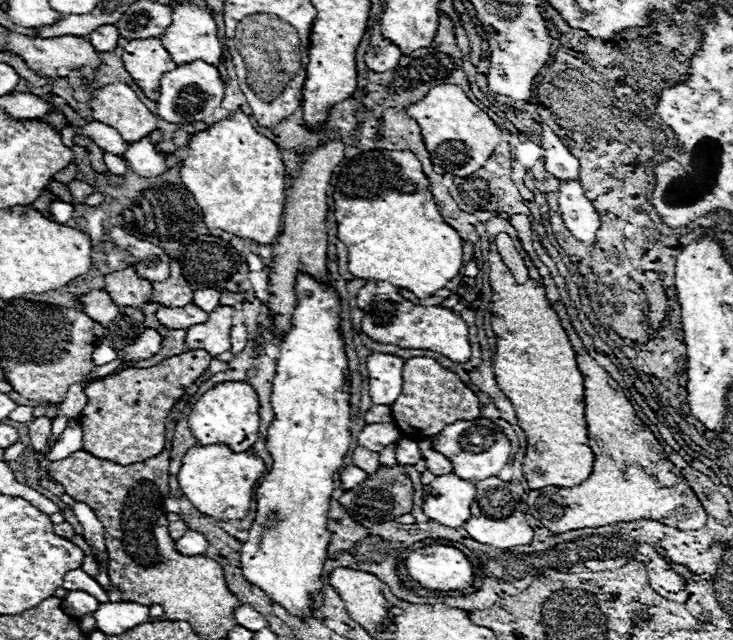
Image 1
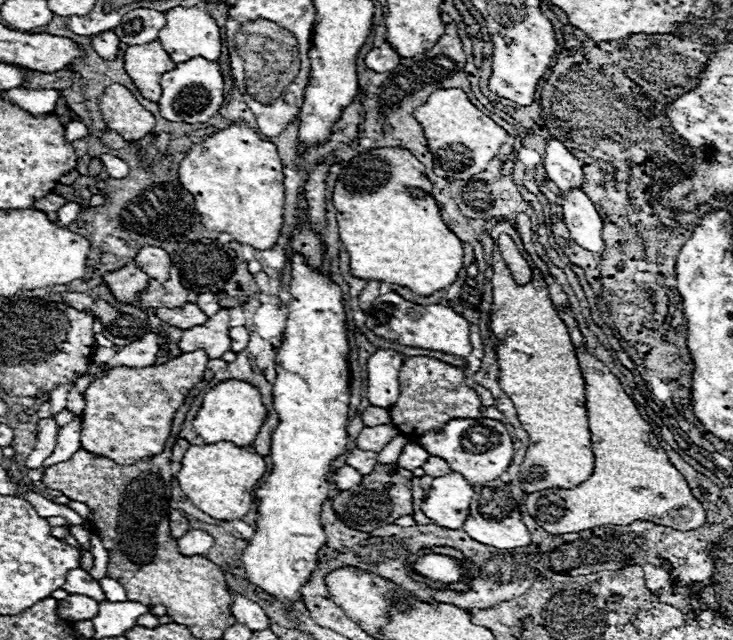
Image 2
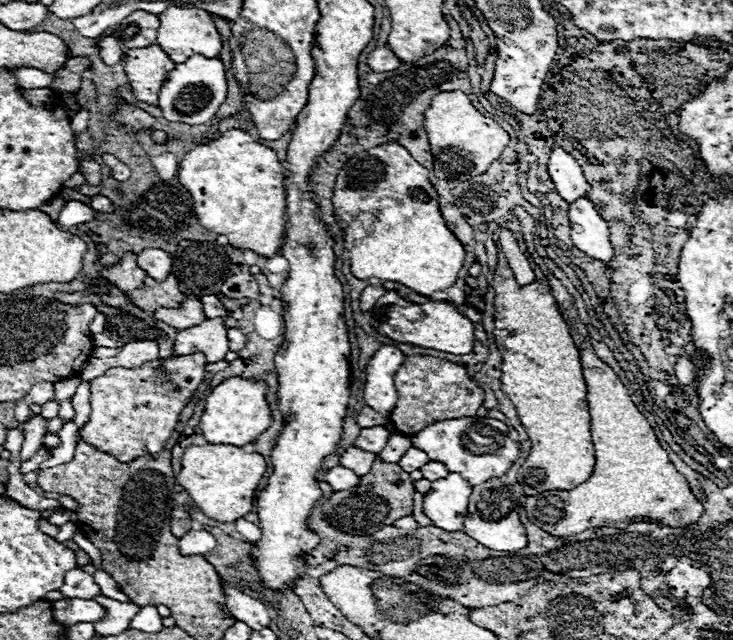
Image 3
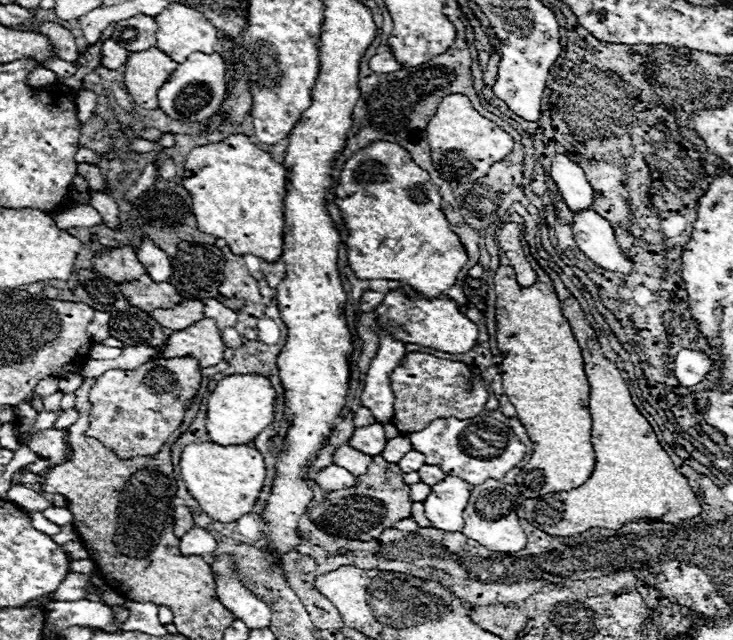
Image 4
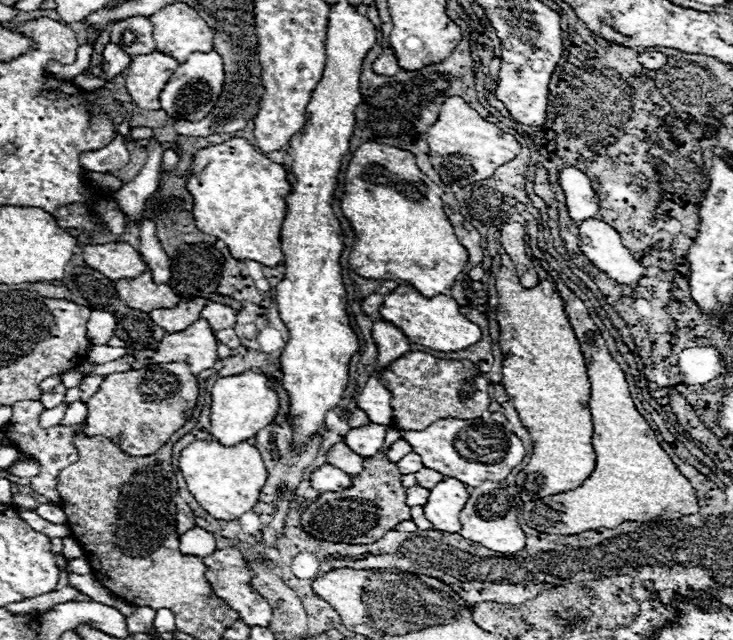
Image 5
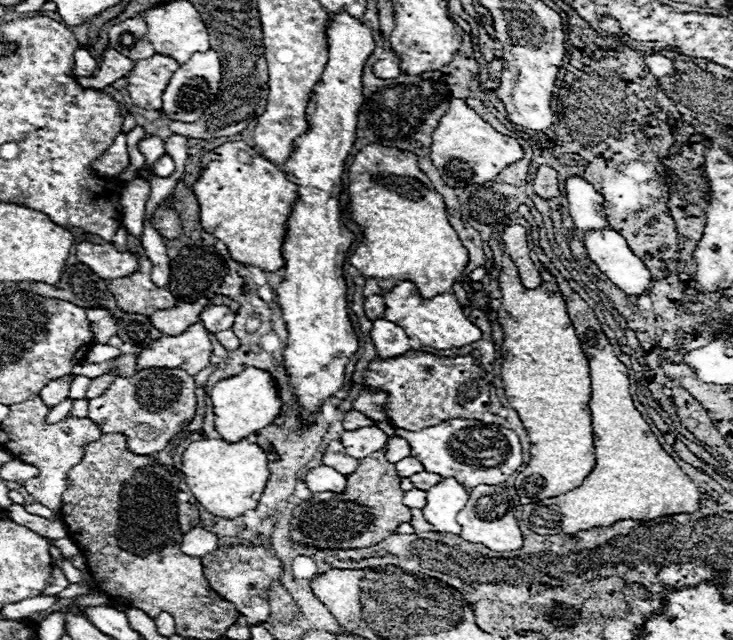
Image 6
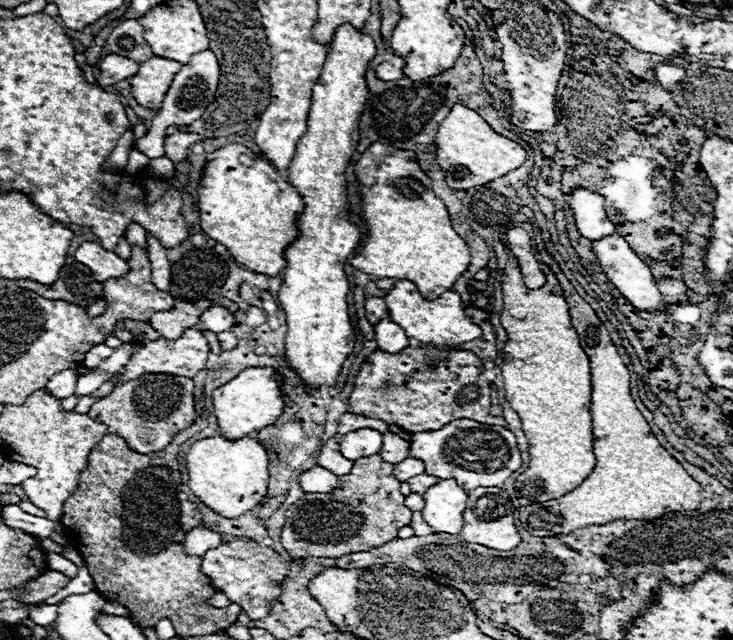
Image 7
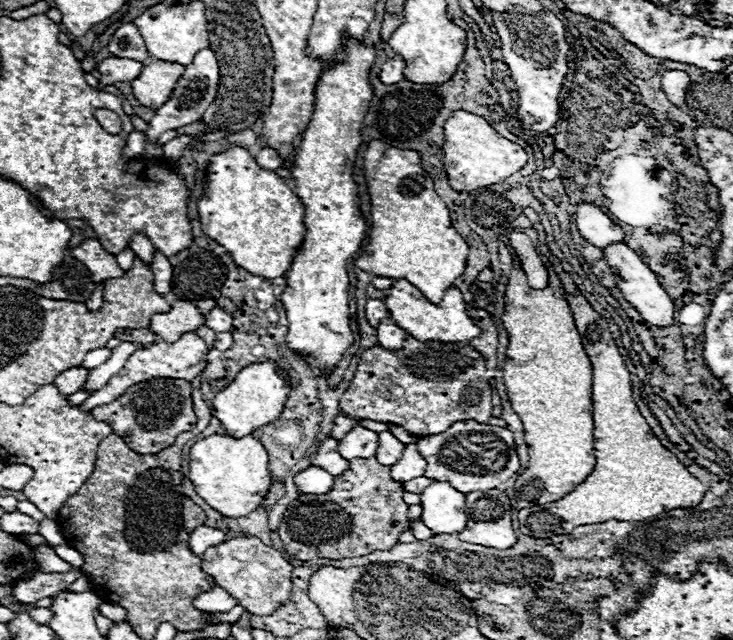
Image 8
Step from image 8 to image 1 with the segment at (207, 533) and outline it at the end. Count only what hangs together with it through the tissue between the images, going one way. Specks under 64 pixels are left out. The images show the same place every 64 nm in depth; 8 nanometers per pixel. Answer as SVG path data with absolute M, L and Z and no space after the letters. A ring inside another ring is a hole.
M188 530L182 538L176 540L176 550L180 550L180 554L184 556L196 556L196 554L204 554L208 548L208 540L204 534L196 532L196 530Z

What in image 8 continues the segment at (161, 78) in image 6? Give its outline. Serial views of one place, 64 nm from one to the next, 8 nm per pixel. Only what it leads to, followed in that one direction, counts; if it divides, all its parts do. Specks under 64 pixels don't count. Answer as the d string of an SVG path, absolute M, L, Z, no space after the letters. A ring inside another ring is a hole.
M154 60L144 66L140 76L132 80L132 90L136 100L146 106L146 108L160 108L176 88L176 82L184 74L182 64L172 64L172 62L160 62Z

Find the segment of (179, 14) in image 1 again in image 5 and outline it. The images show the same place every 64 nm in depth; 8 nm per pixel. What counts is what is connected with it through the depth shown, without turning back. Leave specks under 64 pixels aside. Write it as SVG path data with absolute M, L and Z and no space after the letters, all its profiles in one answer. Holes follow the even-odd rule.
M184 2L168 4L162 10L158 10L156 14L148 16L148 20L152 22L152 28L154 28L152 38L156 42L156 50L176 58L180 64L186 62L186 58L192 52L210 52L210 50L214 50L214 46L212 46L212 30L200 18L200 14L194 8L190 8L188 4L184 4Z

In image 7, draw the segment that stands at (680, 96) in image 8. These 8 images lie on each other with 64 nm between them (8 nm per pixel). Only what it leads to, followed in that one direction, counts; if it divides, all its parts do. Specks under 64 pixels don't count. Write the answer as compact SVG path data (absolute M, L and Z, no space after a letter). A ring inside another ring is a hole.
M658 64L656 66L656 78L660 80L660 84L670 92L672 88L676 88L682 80L684 80L686 72L678 66L670 66L670 64Z

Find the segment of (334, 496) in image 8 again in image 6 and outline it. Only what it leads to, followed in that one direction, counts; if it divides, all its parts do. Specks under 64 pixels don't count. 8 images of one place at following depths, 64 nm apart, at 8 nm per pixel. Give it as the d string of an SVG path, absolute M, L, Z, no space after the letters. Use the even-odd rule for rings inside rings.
M382 450L370 454L368 458L362 458L356 472L346 476L346 484L346 490L340 494L316 492L308 500L304 500L304 508L300 502L292 510L290 536L294 542L308 544L320 550L368 548L386 540L396 532L400 524L410 522L410 508L402 504L404 490L400 488L400 478L394 470L394 464L384 458ZM350 502L358 504L360 508L348 508Z

